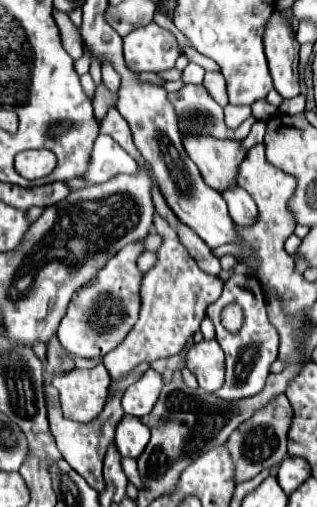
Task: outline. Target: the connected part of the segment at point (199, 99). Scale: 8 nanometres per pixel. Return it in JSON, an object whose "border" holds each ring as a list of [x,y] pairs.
{"border":[[[184,85],[180,91],[168,93],[168,99],[176,109],[180,131],[186,133],[204,133],[216,139],[244,139],[256,123],[256,117],[248,117],[236,131],[228,131],[222,107],[212,99],[204,85]]]}

